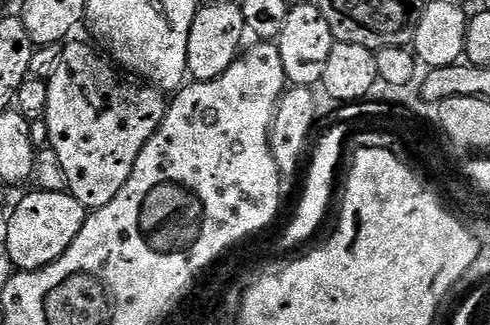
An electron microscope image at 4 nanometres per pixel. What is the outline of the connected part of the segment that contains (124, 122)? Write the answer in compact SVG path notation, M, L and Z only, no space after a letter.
M66 41L61 46L61 59L57 61L52 76L47 80L43 126L49 133L49 146L61 165L61 174L65 177L64 185L68 193L72 194L75 200L79 200L79 204L83 204L86 211L92 212L111 204L111 200L119 196L119 188L127 184L135 168L135 160L139 160L139 152L143 152L147 140L151 140L159 124L163 124L167 98L155 86L138 84L122 76L118 67L108 57L100 58L87 43L73 41Z

